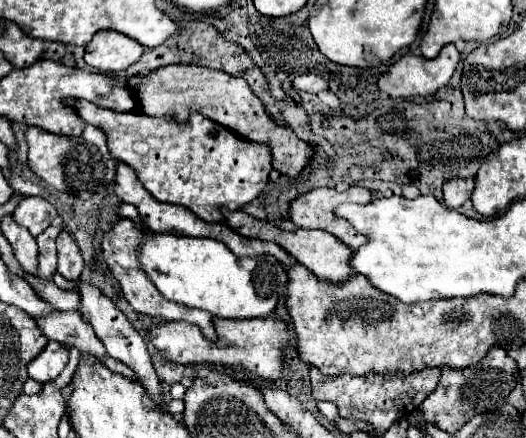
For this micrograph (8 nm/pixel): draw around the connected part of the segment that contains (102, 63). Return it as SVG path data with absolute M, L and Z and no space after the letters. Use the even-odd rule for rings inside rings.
M97 32L85 48L87 66L99 72L121 72L135 64L143 54L143 46L117 32Z

